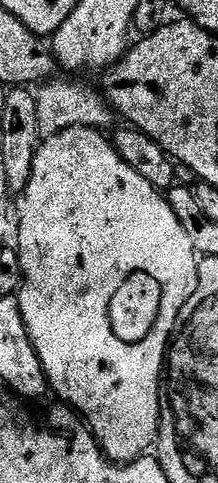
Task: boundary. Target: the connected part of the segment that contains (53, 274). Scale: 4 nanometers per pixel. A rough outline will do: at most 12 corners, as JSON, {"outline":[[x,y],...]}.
{"outline":[[96,128],[39,143],[20,314],[111,461],[155,443],[200,257]]}

